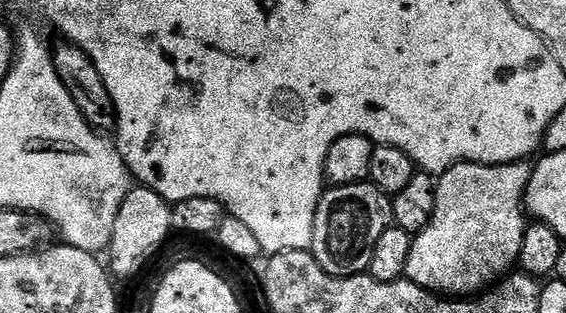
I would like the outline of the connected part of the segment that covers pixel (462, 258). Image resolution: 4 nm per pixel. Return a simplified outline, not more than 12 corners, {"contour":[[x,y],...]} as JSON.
{"contour":[[526,160],[437,179],[405,277],[442,296],[493,287],[520,256]]}

